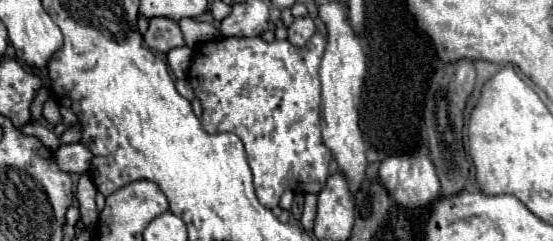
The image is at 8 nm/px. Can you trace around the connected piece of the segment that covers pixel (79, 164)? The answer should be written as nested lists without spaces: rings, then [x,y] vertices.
[[[79,142],[77,144],[63,144],[55,152],[55,160],[57,160],[57,166],[63,172],[69,172],[69,174],[85,174],[91,168],[93,154],[89,152],[87,146],[79,144]]]

